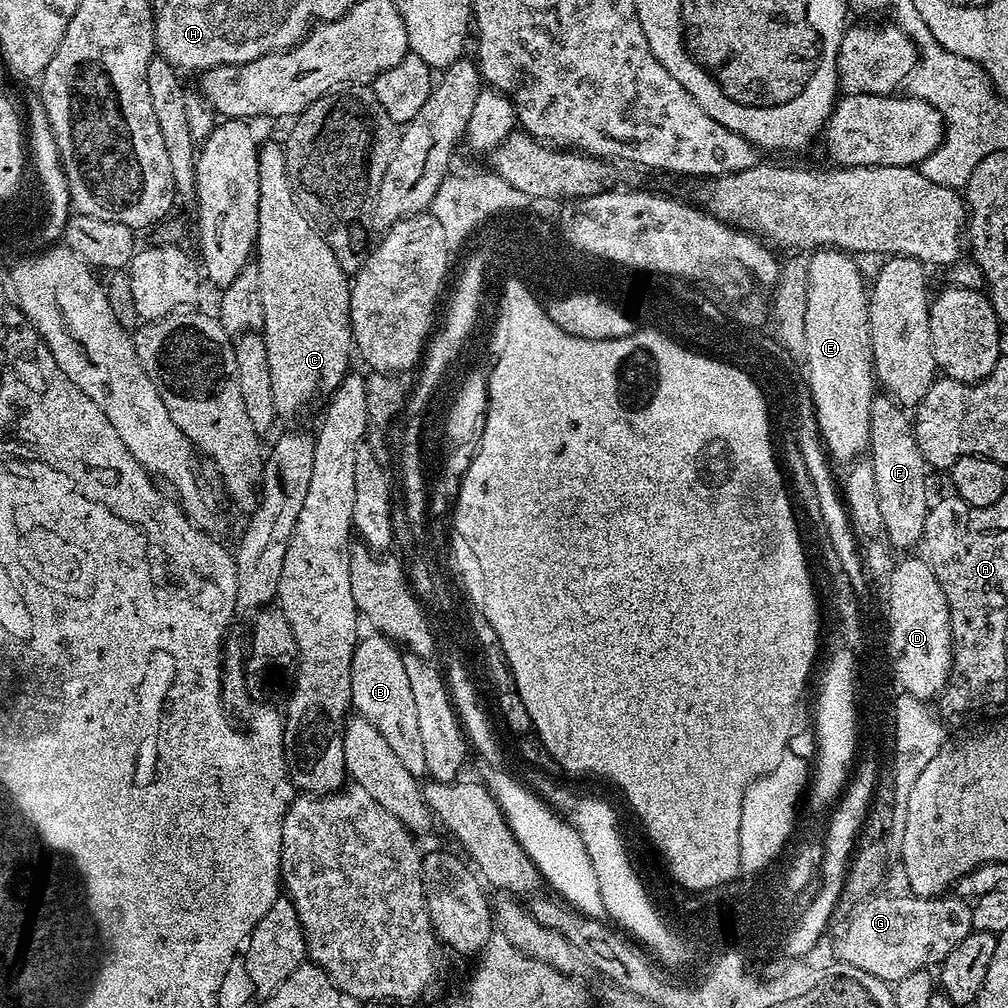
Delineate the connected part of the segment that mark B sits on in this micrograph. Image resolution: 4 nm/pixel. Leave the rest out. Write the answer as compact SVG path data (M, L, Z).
M371 634L357 643L352 655L352 708L386 738L398 762L413 774L427 773L425 750L418 731L417 707L402 666L401 649L387 636Z

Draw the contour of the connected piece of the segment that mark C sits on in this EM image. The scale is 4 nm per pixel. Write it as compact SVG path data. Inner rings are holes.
M276 144L259 145L258 158L258 234L254 262L260 275L260 293L264 307L262 335L266 342L266 358L270 358L270 382L274 389L277 417L292 416L304 408L319 392L331 394L350 371L348 355L353 355L350 310L350 278L338 266L334 250L324 241L316 225L304 215L292 184L288 181L285 149Z

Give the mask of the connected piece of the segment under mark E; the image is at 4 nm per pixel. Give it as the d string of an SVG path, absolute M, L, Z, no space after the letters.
M822 248L813 251L808 259L808 280L803 286L803 299L806 302L805 314L805 344L802 349L804 360L808 363L808 376L806 375L806 388L810 393L811 407L816 409L816 426L819 439L823 447L830 453L831 459L852 462L863 457L868 451L868 439L870 438L870 406L874 395L874 373L872 370L872 347L870 346L870 326L868 325L868 288L864 276L860 273L860 268L855 264L853 257L849 253L841 252L839 248Z

